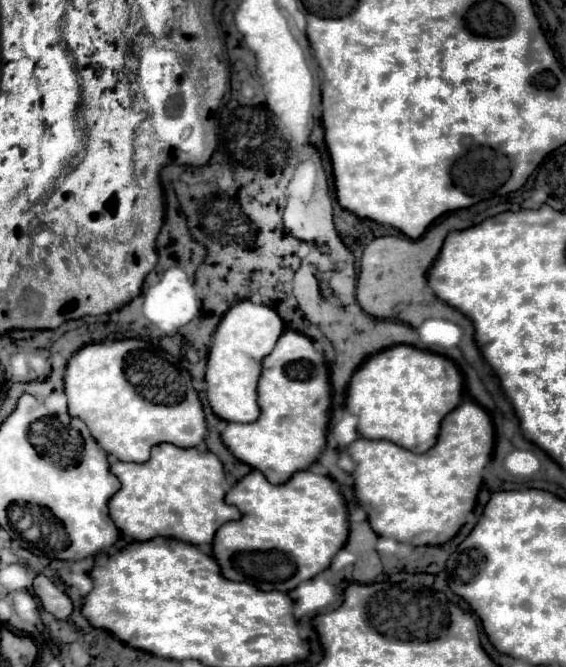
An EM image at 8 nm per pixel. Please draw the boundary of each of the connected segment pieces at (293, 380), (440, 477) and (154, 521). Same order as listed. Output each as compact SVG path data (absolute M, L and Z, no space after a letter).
M286 329L274 351L262 359L258 407L260 415L254 423L226 423L220 437L236 459L262 471L270 483L284 483L292 473L308 469L326 443L330 409L328 363L306 335Z
M466 397L454 411L450 411L450 415L444 417L436 445L422 455L406 451L404 447L398 447L390 441L370 441L362 437L342 447L342 453L356 463L354 471L350 473L354 479L356 503L366 511L370 527L378 537L392 537L398 543L408 545L442 545L458 533L464 517L472 511L478 489L482 485L482 469L490 463L492 447L494 429L488 413Z
M158 443L158 447L152 447L152 455L146 463L112 461L110 473L120 481L120 489L108 503L110 517L122 535L134 541L164 535L192 545L212 543L222 523L240 519L240 511L224 503L222 463L214 453L202 453L202 447L182 449L170 443Z

